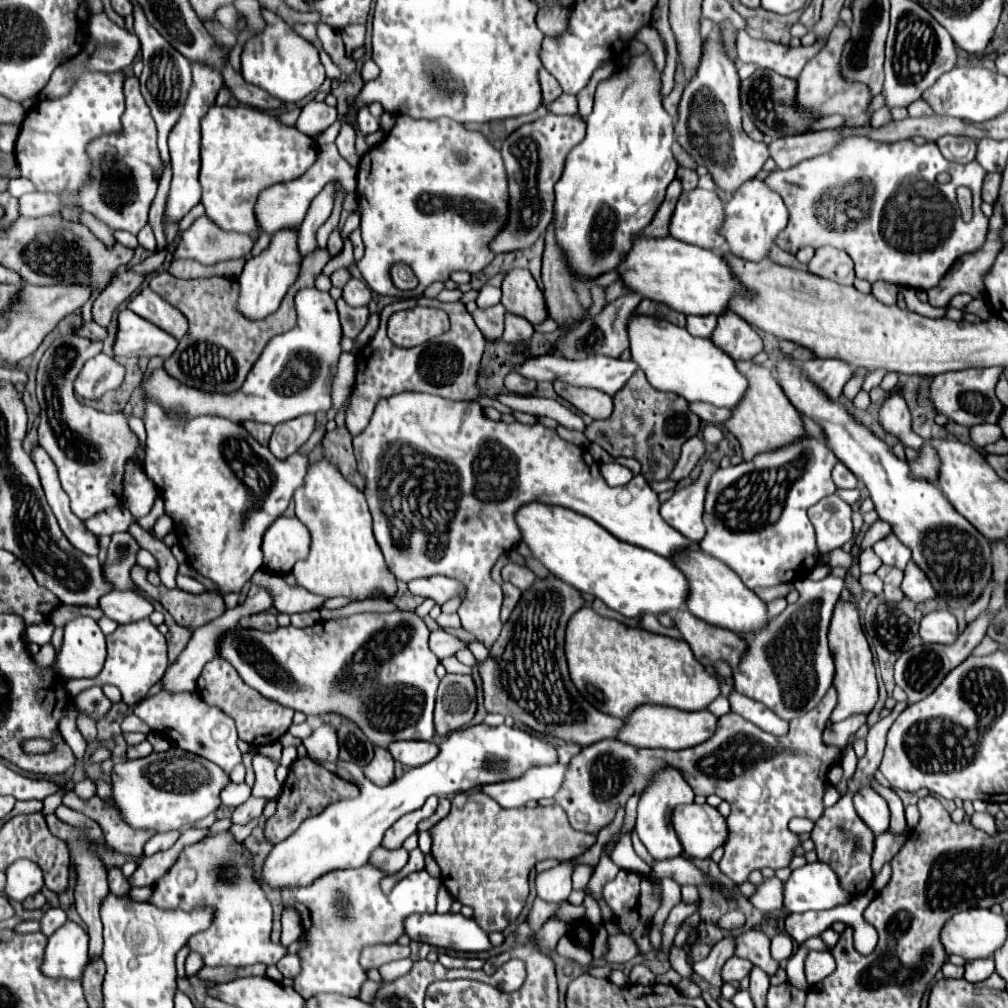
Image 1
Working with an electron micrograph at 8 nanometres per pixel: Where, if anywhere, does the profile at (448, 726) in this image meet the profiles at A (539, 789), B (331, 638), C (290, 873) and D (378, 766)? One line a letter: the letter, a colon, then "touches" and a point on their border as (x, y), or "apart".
A: apart
B: touches (434, 706)
C: touches (458, 729)
D: apart

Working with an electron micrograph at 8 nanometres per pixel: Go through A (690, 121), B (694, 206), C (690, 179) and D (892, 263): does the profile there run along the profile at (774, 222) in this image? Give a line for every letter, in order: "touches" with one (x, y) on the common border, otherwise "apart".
A: touches (741, 185)
B: touches (722, 224)
C: apart
D: touches (784, 205)

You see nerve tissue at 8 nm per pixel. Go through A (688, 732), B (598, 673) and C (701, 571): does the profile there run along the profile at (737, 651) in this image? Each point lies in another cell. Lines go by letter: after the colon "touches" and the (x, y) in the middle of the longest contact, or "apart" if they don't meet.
A: apart
B: touches (694, 655)
C: touches (709, 623)

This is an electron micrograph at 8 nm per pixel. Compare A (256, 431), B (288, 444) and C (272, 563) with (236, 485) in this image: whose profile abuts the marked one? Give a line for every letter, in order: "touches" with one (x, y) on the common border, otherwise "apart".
A: touches (254, 437)
B: touches (279, 457)
C: touches (263, 537)

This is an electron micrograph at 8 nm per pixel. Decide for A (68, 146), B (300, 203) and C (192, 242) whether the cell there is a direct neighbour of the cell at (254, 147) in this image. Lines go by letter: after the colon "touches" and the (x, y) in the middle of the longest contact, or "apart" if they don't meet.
A: apart
B: touches (277, 183)
C: touches (228, 230)

